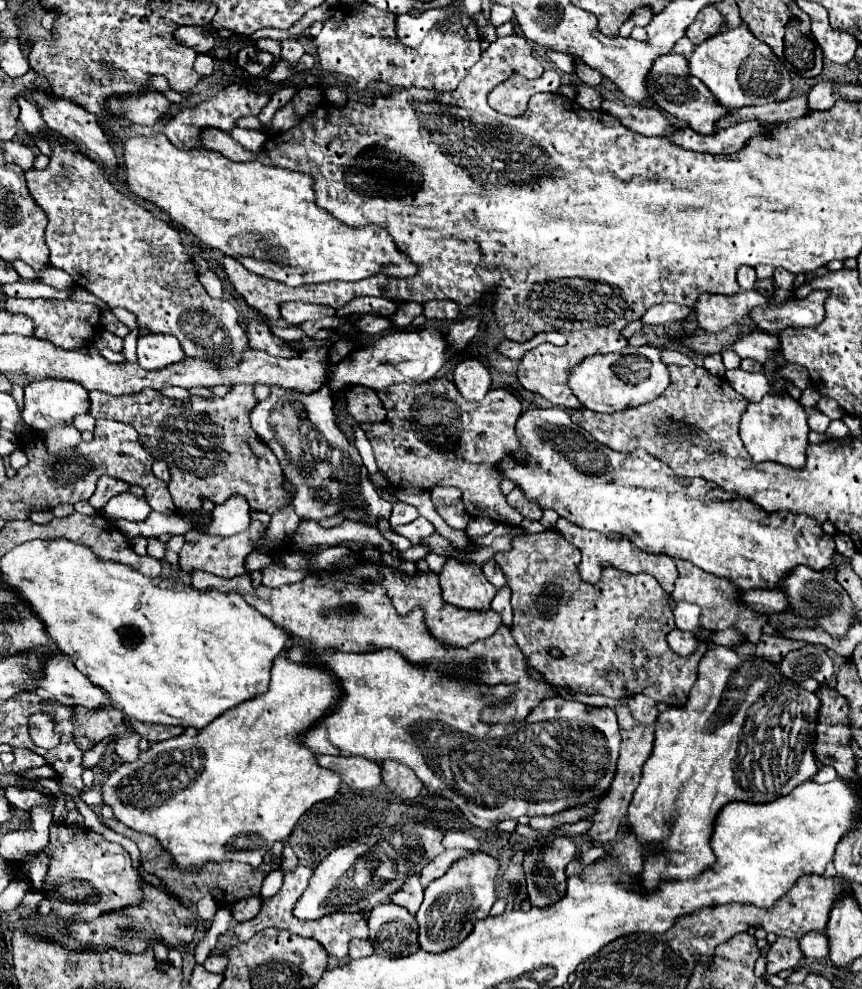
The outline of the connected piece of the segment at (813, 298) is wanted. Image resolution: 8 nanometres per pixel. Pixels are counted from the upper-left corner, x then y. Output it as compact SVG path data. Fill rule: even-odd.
M813 292L803 300L793 298L783 306L769 304L767 308L755 308L751 316L755 324L759 324L759 328L769 334L779 334L787 326L793 326L793 328L815 326L819 324L819 320L823 320L825 298L827 298L827 292Z

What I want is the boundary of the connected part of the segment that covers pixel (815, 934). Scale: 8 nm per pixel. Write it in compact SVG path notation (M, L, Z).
M811 930L799 938L799 948L809 960L823 960L829 956L829 942L825 930Z

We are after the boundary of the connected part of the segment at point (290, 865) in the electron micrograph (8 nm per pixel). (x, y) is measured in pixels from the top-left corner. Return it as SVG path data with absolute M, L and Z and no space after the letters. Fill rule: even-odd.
M285 842L283 854L281 854L281 868L283 868L285 872L289 872L289 870L293 870L295 866L297 866L297 856L295 856L295 852L291 850L291 846Z

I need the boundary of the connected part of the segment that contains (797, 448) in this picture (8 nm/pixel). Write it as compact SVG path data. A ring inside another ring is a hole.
M767 394L761 402L749 404L741 416L741 440L757 464L771 460L801 470L805 464L805 448L809 444L807 434L807 410L791 396L777 398L773 394Z

